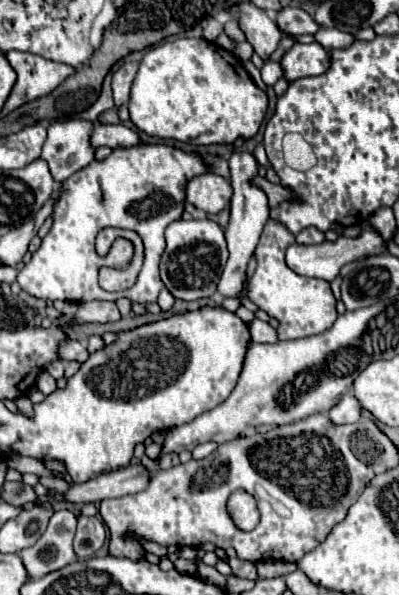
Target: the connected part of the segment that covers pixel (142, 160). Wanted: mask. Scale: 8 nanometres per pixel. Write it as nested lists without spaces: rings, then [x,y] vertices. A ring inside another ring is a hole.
[[[140,144],[132,148],[116,148],[106,160],[94,160],[74,176],[70,176],[66,182],[62,182],[58,188],[62,188],[62,196],[58,196],[58,204],[54,204],[52,212],[52,228],[42,238],[42,246],[32,254],[32,260],[18,272],[18,284],[24,292],[44,298],[44,300],[70,300],[70,302],[90,302],[90,300],[118,300],[118,298],[130,298],[132,302],[148,304],[156,302],[160,290],[164,288],[160,278],[160,256],[164,252],[164,228],[182,218],[184,202],[186,202],[186,184],[194,176],[206,174],[208,166],[198,154],[182,152],[174,146],[166,144]],[[106,226],[122,226],[138,232],[138,236],[144,242],[146,258],[142,272],[136,280],[136,284],[122,292],[106,292],[98,284],[98,270],[100,270],[100,256],[94,250],[94,238],[96,234]]]

